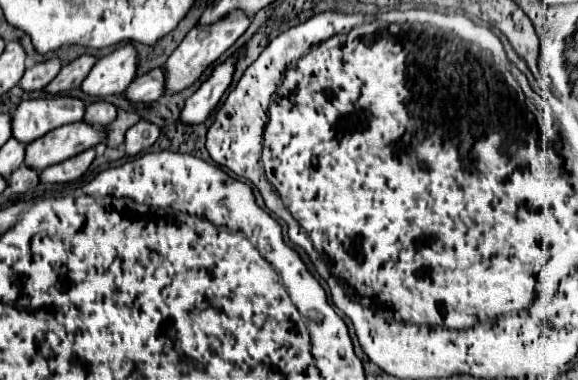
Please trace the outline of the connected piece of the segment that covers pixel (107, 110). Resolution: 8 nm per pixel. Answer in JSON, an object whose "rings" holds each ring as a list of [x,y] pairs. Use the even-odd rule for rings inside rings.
{"rings":[[[95,100],[93,104],[87,106],[85,122],[95,124],[95,126],[107,126],[107,124],[111,124],[115,120],[115,116],[117,116],[117,108],[111,102]]]}

